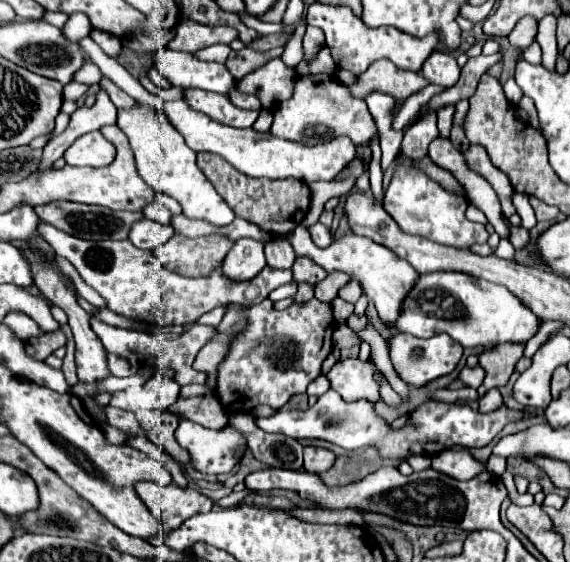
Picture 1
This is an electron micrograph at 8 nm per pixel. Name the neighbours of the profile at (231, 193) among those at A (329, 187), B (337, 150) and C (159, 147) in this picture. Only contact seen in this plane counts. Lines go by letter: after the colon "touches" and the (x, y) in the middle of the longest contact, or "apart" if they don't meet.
A: touches (309, 203)
B: touches (248, 174)
C: touches (213, 187)

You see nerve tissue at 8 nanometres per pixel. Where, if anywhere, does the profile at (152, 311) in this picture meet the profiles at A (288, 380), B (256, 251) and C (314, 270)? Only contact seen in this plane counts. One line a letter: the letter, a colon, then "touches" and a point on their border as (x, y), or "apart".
A: touches (255, 303)
B: touches (239, 279)
C: touches (293, 275)

